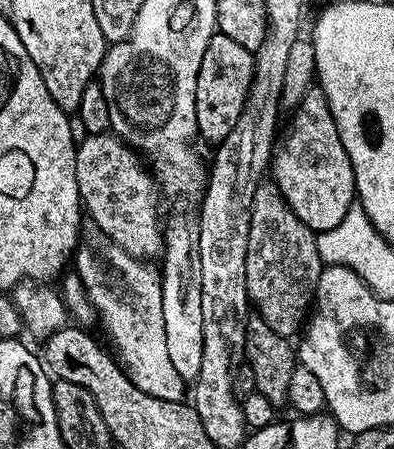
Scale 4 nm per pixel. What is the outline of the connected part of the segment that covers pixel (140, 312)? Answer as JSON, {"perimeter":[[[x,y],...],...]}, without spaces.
{"perimeter":[[[80,251],[77,256],[77,271],[83,284],[91,293],[91,301],[97,313],[98,323],[103,323],[109,339],[115,343],[114,351],[123,365],[127,377],[145,394],[162,400],[183,400],[185,381],[178,376],[177,370],[169,360],[168,347],[165,344],[165,323],[162,317],[163,286],[158,271],[146,268],[146,263],[126,254],[120,255],[119,268],[123,271],[123,284],[131,295],[131,304],[122,300],[117,293],[105,285],[99,284],[99,272],[95,269],[95,260],[89,253]]]}

